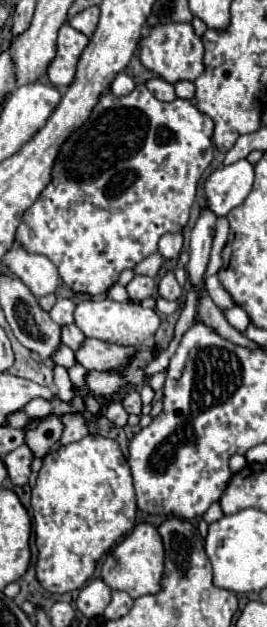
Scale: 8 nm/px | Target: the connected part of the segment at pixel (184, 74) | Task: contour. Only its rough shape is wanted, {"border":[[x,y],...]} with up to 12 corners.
{"border":[[192,24],[142,38],[142,64],[170,84],[194,82],[204,46]]}

